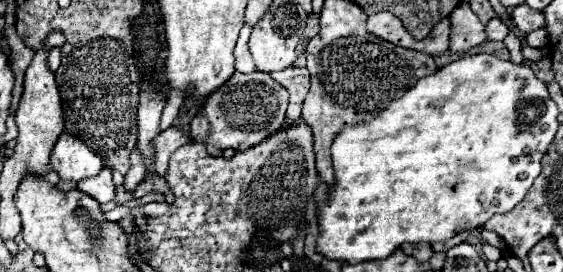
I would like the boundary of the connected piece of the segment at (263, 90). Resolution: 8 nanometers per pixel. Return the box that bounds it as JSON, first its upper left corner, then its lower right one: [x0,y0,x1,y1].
[190,73,288,151]

